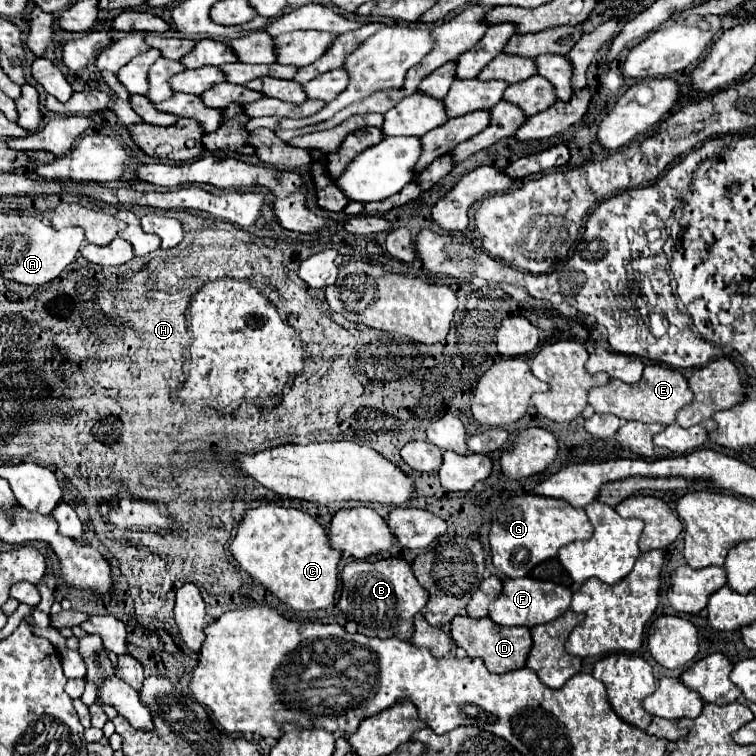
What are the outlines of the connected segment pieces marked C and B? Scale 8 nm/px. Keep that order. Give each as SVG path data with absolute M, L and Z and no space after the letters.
M273 503L249 509L229 549L243 571L297 611L325 609L335 599L341 551L329 547L327 529L305 511L285 509Z
M403 559L353 561L343 569L343 593L339 609L357 625L357 633L375 637L399 637L409 641L413 635L413 617L427 605L429 593L415 579L411 565Z

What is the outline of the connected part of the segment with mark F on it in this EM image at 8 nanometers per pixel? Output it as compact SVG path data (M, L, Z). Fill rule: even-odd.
M529 577L523 579L505 579L501 595L493 599L489 605L489 617L499 625L523 625L535 627L541 623L549 623L565 613L571 605L571 589L551 583L551 581L535 581Z

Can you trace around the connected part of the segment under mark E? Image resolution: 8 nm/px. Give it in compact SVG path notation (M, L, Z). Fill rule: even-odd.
M647 365L643 377L635 385L611 379L607 385L593 387L589 391L589 405L595 409L595 413L611 413L627 421L645 421L645 423L663 423L663 425L675 423L677 411L685 407L691 399L693 395L687 385L687 379L679 371L661 365Z

